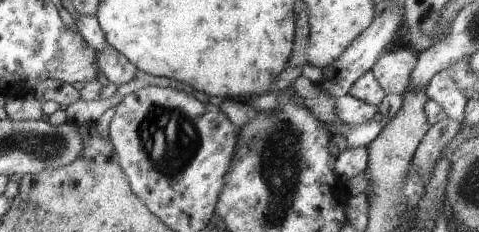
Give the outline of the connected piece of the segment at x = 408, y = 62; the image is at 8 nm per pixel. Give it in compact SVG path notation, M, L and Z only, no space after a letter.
M409 46L385 51L384 54L375 62L372 72L379 86L385 93L395 93L404 95L411 72L415 68L418 54L410 49Z

